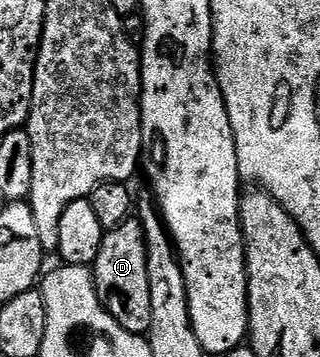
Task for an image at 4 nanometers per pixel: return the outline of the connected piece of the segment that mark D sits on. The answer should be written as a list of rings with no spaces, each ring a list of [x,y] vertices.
[[[128,219],[108,230],[101,250],[91,268],[97,292],[105,309],[127,331],[148,334],[153,328],[153,304],[151,303],[151,245],[145,242],[145,229],[136,219]]]

